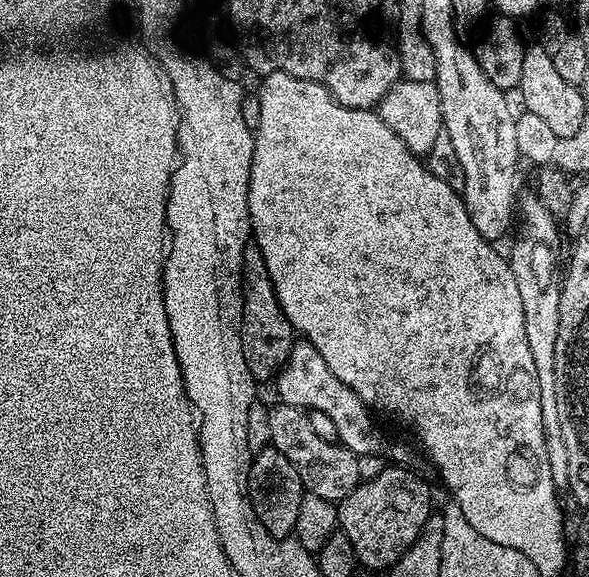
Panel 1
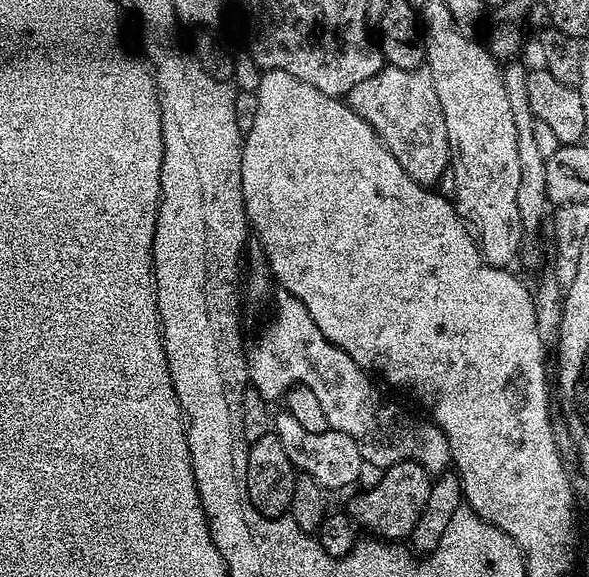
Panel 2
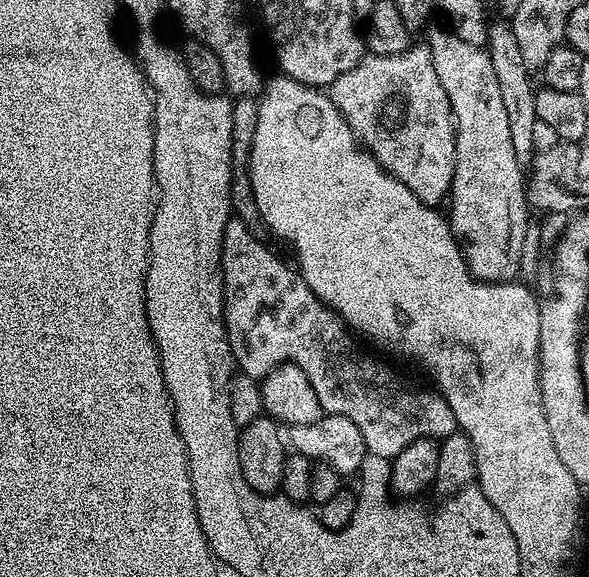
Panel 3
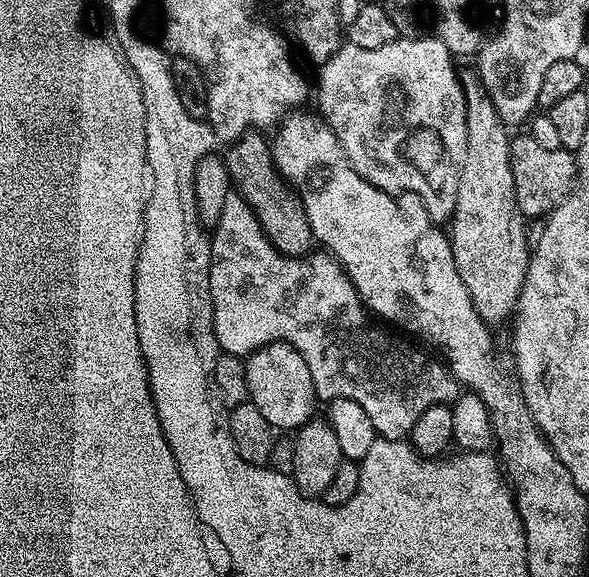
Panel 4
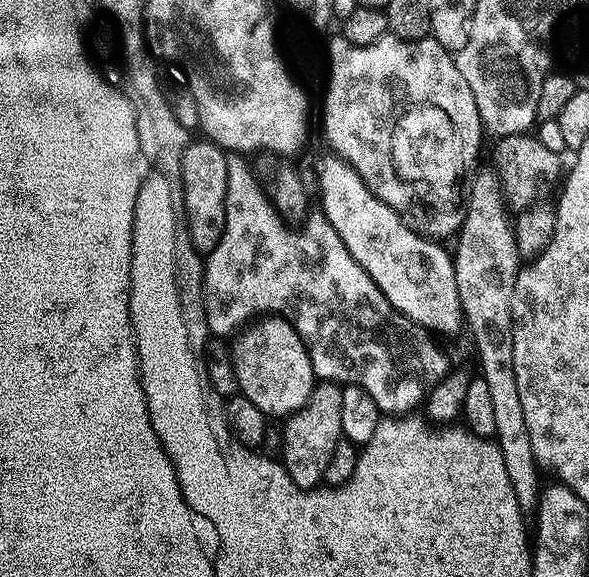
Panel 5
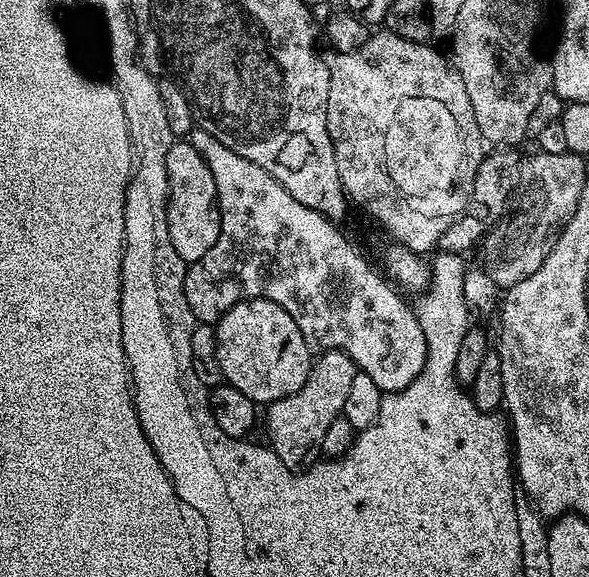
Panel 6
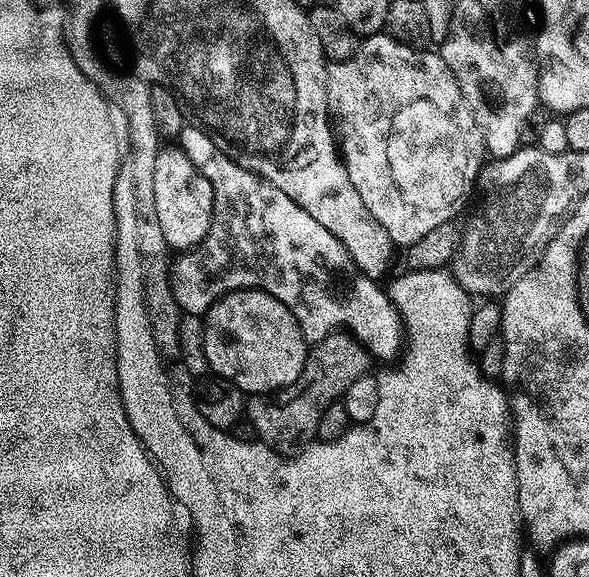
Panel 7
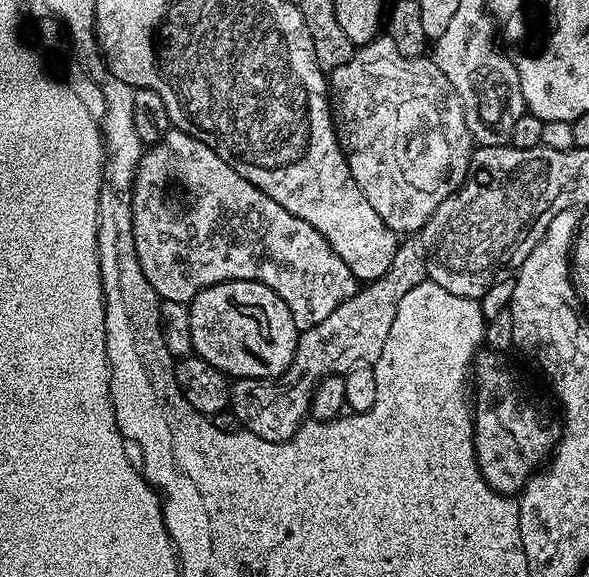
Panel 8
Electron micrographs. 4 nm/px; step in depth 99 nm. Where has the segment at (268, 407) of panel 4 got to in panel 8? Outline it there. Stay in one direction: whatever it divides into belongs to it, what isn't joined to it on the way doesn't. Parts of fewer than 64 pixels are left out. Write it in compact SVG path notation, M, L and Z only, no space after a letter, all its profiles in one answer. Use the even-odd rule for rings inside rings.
M227 280L210 286L193 298L188 305L188 313L193 353L229 378L275 381L294 361L301 331L294 326L294 314L290 314L290 306L286 306L286 302L282 302L282 298L278 298L278 294L262 282Z

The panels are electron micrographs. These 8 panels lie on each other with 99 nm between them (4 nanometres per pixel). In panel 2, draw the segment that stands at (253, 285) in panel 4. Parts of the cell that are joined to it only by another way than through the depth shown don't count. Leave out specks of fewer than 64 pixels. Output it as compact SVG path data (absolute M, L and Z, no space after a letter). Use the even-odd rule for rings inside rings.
M280 290L275 293L275 300L276 309L272 312L272 321L261 330L260 337L253 344L251 341L246 352L251 387L257 388L261 396L269 402L279 401L293 386L314 390L322 411L326 413L329 429L352 436L365 465L373 464L376 470L383 470L410 459L416 460L430 474L443 473L447 469L444 467L449 467L448 439L439 424L431 419L415 420L402 405L395 404L392 400L384 401L380 397L379 390L376 389L375 382L368 377L371 375L365 369L358 367L354 358L350 358L350 354L346 354L337 344L331 344L324 337L322 330L318 330L314 318L310 318L306 306L298 297Z

